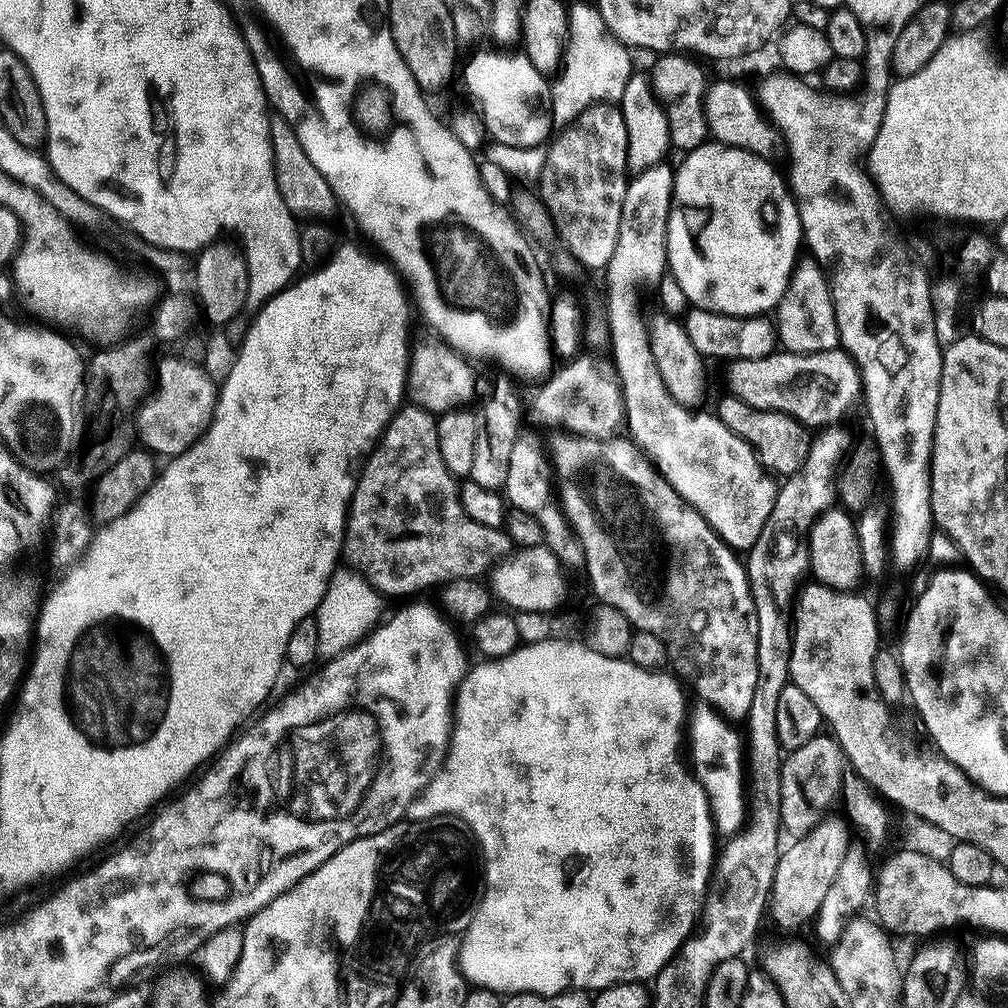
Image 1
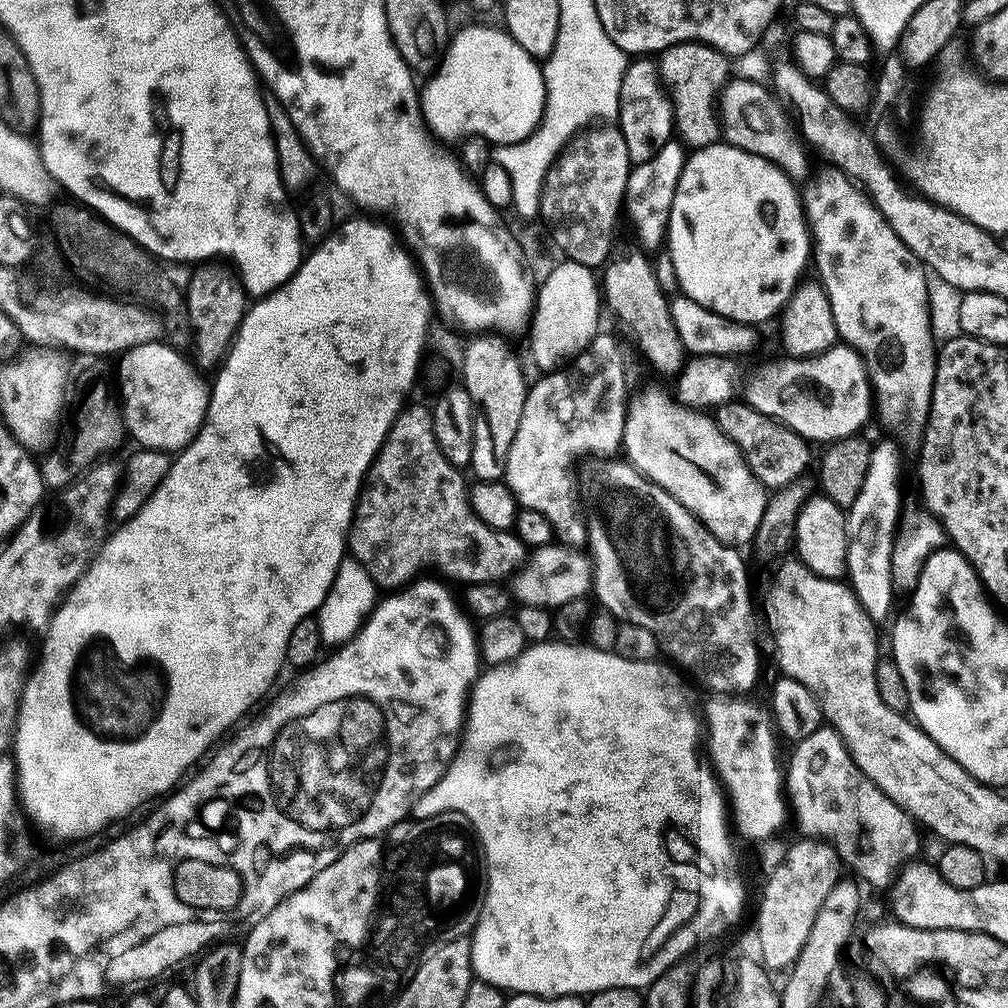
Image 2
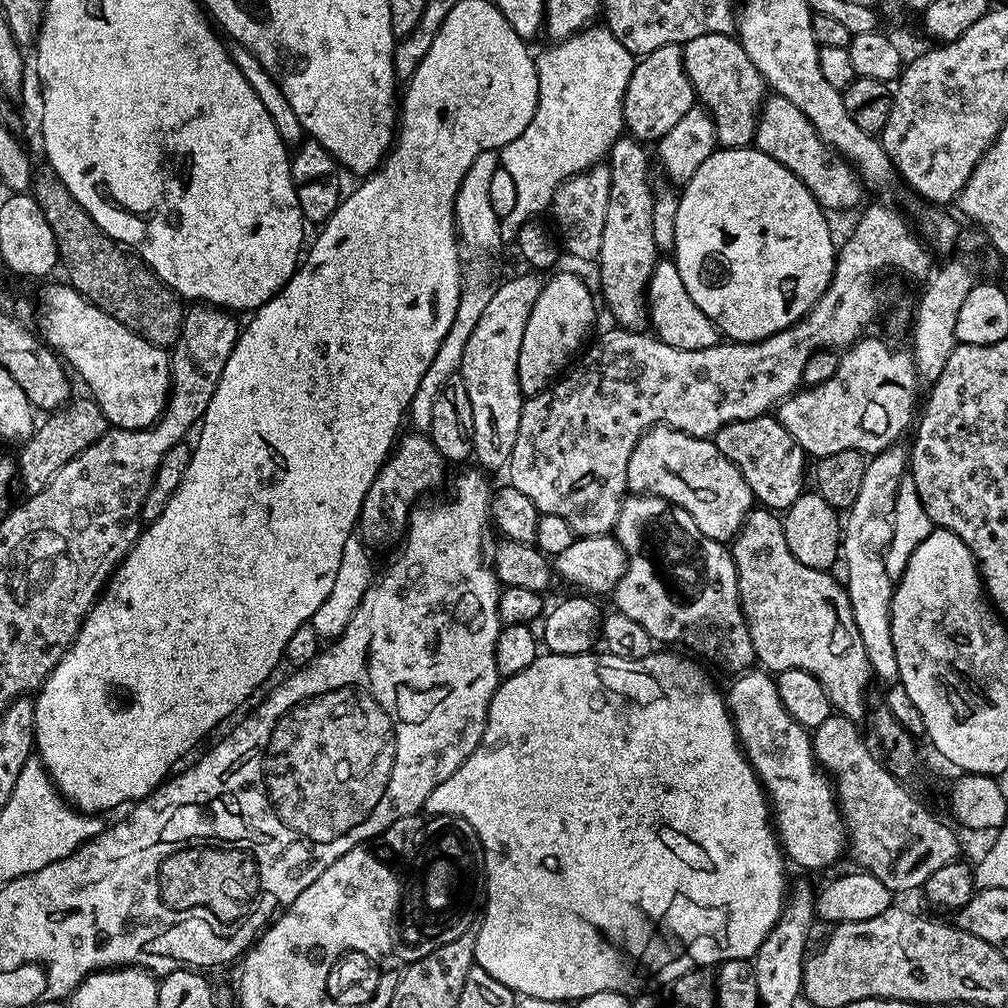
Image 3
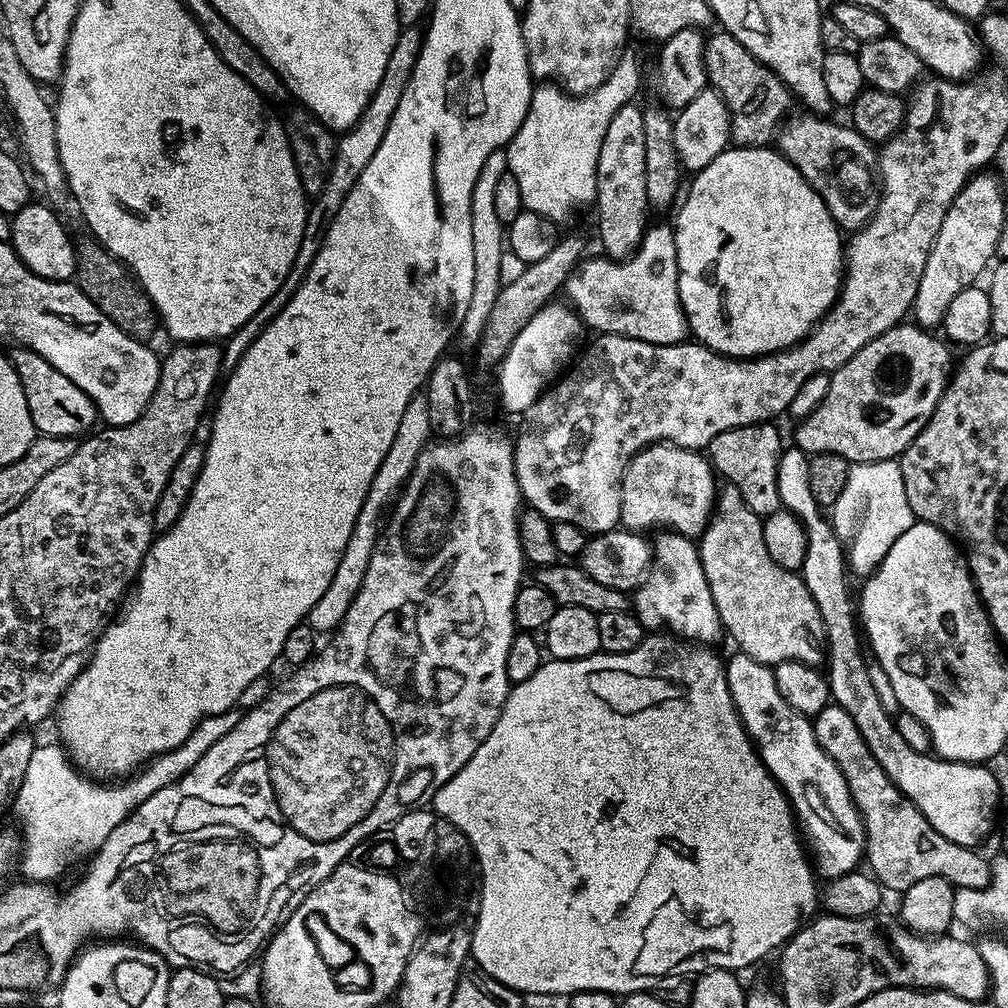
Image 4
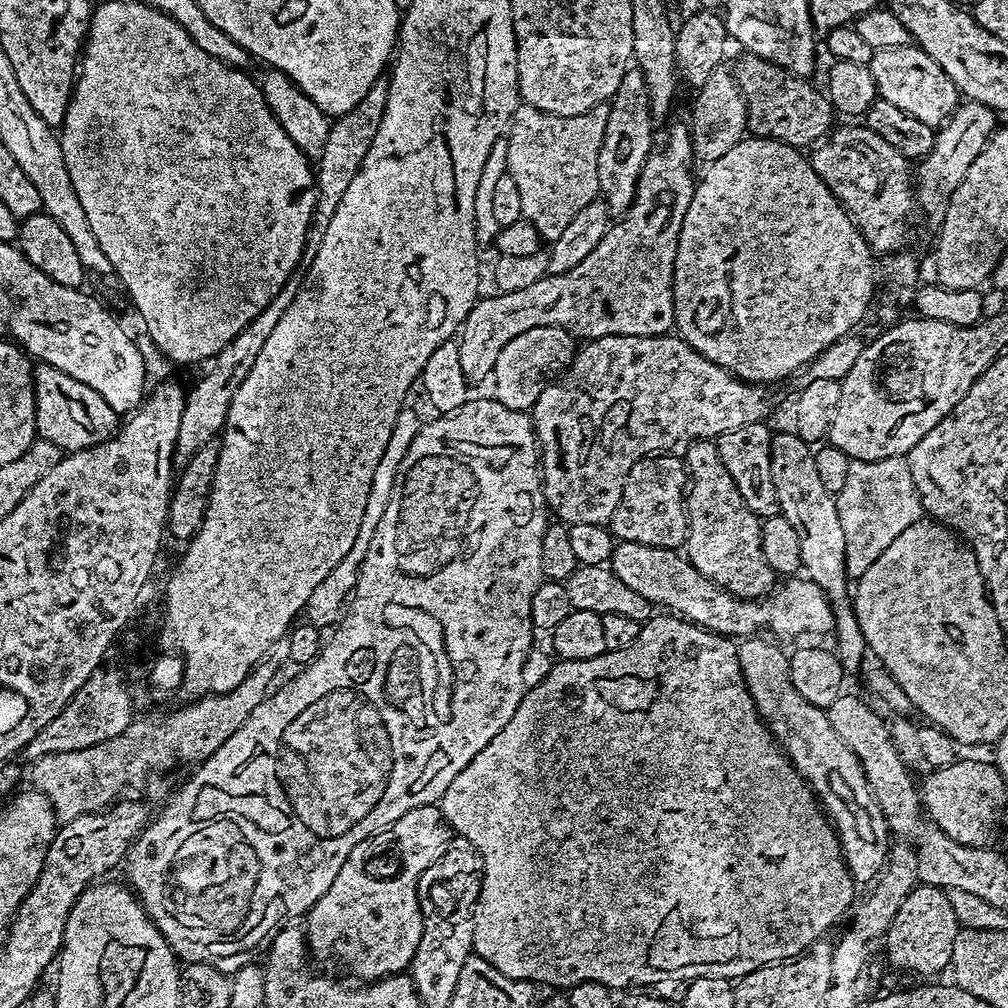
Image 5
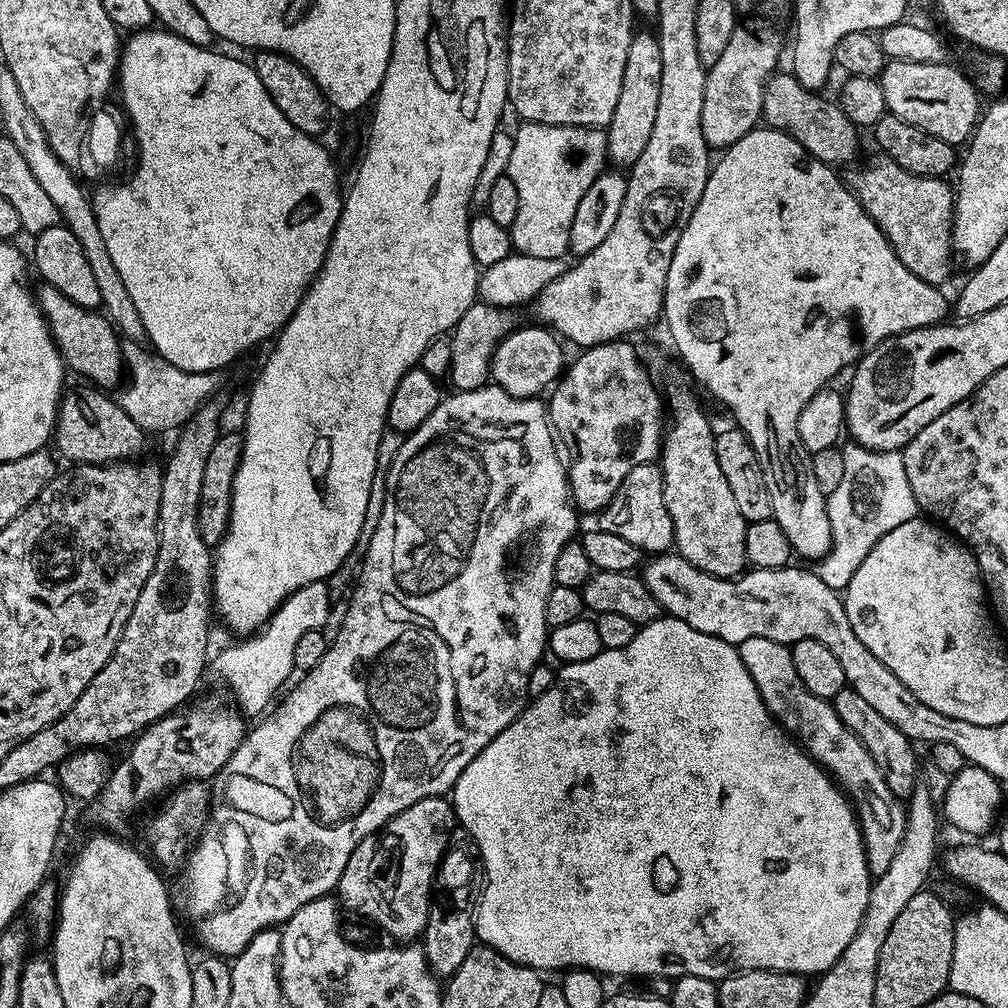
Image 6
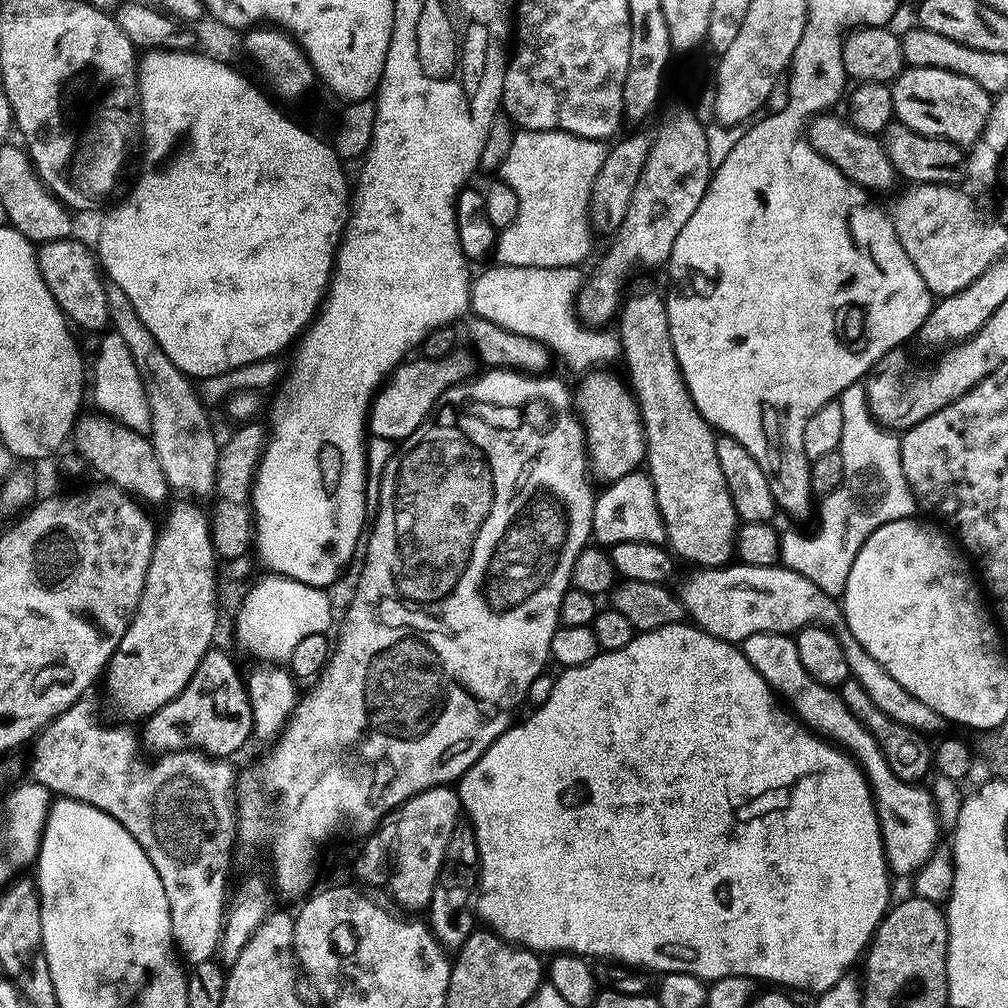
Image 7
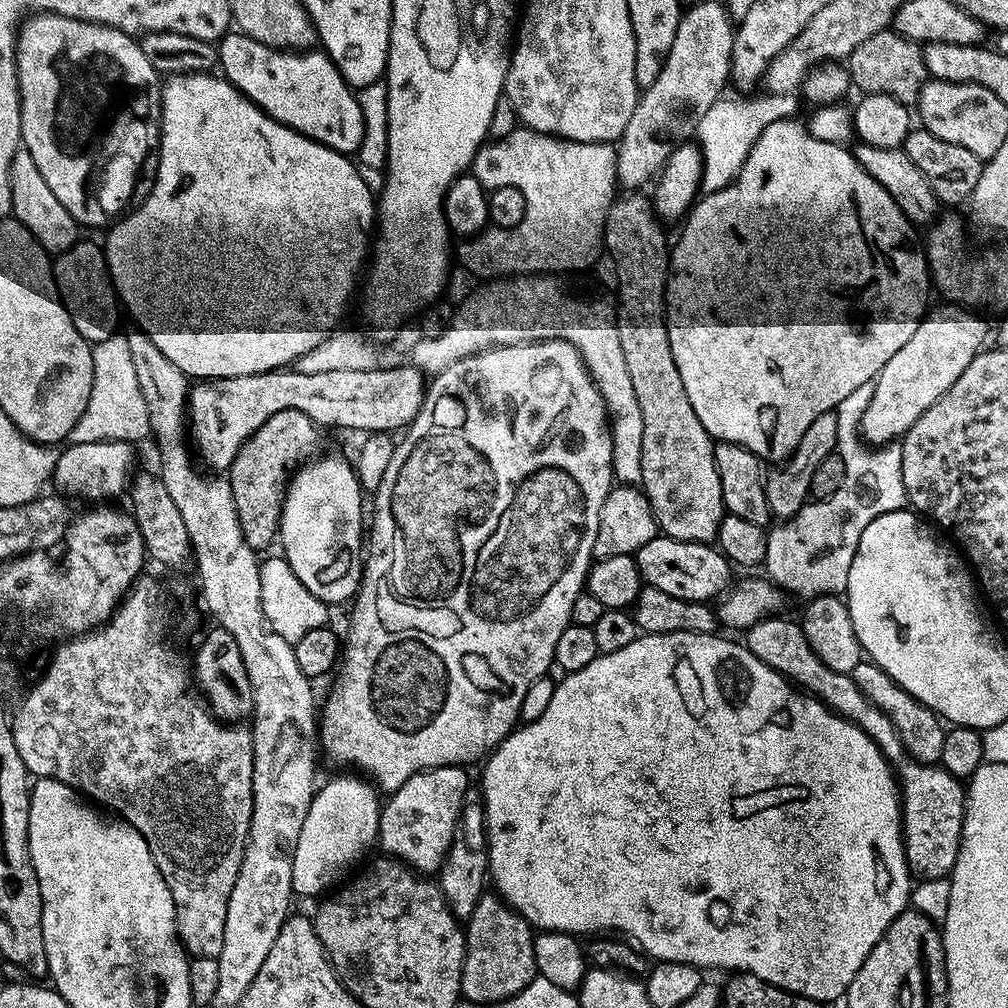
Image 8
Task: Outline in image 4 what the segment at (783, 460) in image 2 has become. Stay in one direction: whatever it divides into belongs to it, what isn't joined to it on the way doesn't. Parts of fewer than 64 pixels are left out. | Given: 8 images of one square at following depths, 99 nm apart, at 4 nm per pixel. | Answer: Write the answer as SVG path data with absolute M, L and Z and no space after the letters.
M772 422L747 424L734 430L718 434L708 443L706 455L715 471L728 479L731 487L737 488L742 498L763 518L771 512L781 511L780 491L778 490L778 468L782 457L780 432Z

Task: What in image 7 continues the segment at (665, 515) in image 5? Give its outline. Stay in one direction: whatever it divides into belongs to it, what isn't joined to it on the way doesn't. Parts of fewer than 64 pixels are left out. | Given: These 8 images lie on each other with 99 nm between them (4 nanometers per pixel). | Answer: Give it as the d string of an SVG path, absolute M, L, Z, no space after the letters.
M637 470L618 478L607 485L596 497L592 515L592 540L600 546L611 546L618 542L641 540L647 544L663 545L664 519L660 516L654 486L647 471Z

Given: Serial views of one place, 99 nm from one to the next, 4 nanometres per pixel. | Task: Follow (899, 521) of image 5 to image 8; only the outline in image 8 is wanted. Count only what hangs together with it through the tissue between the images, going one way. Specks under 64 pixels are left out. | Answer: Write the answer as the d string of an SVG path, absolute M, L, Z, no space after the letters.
M875 380L866 382L863 386L857 386L852 393L836 407L838 418L838 442L835 455L846 462L846 478L842 478L842 486L838 491L830 494L825 500L812 500L804 504L802 510L798 510L796 516L777 523L777 528L767 529L768 541L766 542L766 558L762 568L767 579L777 584L785 593L793 592L803 598L815 598L818 596L834 596L848 591L848 579L850 578L850 562L854 562L854 554L858 550L858 538L862 538L862 530L874 522L874 518L882 518L882 514L901 511L908 504L908 495L902 482L902 450L900 444L881 444L869 446L860 434L862 414L866 414L866 406L870 406L870 398L874 398Z

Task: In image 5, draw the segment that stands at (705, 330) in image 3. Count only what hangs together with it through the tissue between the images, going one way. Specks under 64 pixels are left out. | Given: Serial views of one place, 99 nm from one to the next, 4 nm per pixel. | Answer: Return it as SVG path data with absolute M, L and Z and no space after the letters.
M687 123L671 124L667 125L668 137L662 144L657 143L653 147L646 158L646 166L642 166L634 202L609 227L602 242L598 242L598 246L594 246L594 250L590 250L590 254L578 262L578 266L557 276L543 276L534 282L534 286L526 286L526 290L497 291L496 296L485 295L477 299L458 333L459 362L462 362L462 374L468 379L469 385L476 386L484 379L487 381L493 375L493 368L503 347L535 327L564 328L576 338L584 336L585 341L603 336L662 336L673 331L676 303L672 297L672 279L676 269L678 238L686 210L690 210L696 184L694 176L692 180L692 133Z

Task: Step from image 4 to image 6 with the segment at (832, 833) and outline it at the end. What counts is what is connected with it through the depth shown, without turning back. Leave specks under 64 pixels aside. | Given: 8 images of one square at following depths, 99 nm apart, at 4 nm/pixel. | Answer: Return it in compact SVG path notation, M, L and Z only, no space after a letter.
M746 638L746 642L742 642L738 647L742 666L750 670L750 678L754 678L754 686L758 686L758 694L768 713L839 784L841 792L848 797L860 822L860 833L864 836L869 872L873 877L884 874L898 851L903 840L904 828L907 826L905 805L898 802L897 797L888 789L888 778L884 771L880 769L878 762L874 762L870 750L866 750L866 746L862 746L859 738L844 725L842 718L838 718L832 701L818 698L818 694L810 694L810 690L802 686L802 678L798 678L798 670L794 670L794 658L789 645L770 642L770 638Z

